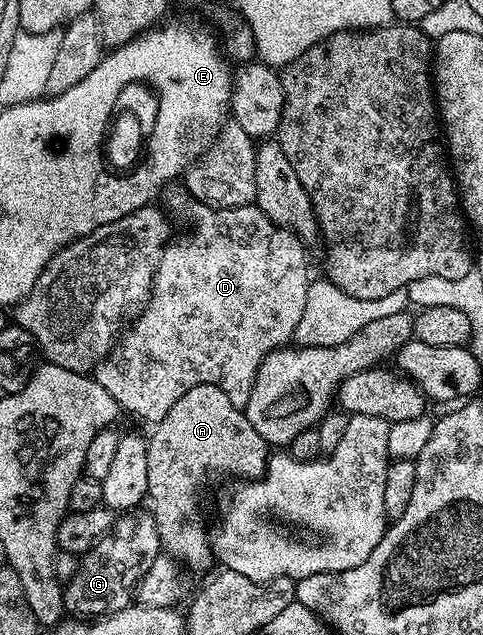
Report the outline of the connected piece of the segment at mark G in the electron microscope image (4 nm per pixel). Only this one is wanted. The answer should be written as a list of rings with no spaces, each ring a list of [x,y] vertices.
[[[137,507],[125,512],[124,517],[113,524],[112,529],[95,547],[88,553],[83,554],[77,563],[74,575],[63,586],[64,607],[67,616],[72,619],[95,619],[98,617],[109,617],[111,613],[117,613],[133,604],[136,595],[136,584],[154,567],[154,559],[158,559],[162,553],[160,548],[160,536],[156,520],[147,508]]]

